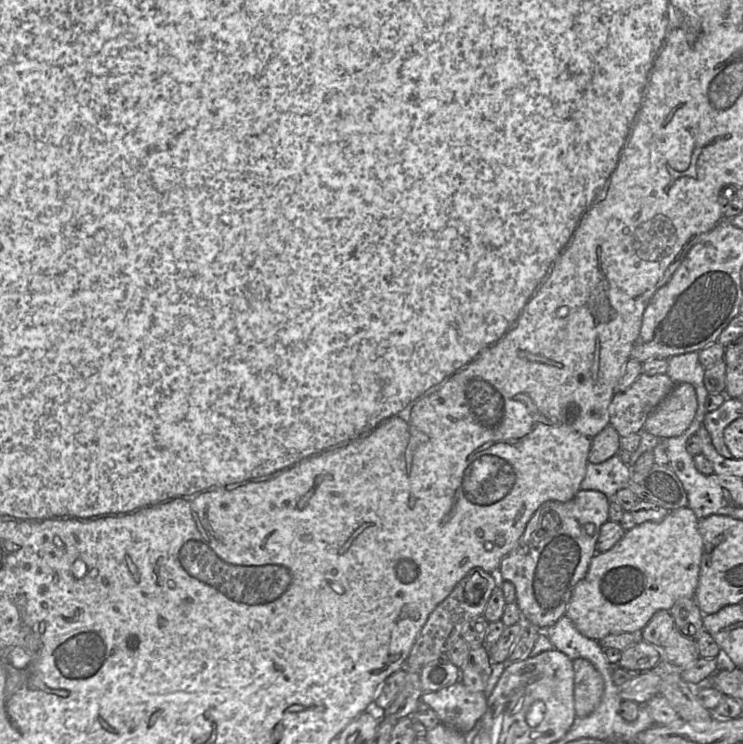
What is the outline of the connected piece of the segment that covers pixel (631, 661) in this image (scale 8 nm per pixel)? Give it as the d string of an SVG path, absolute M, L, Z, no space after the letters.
M641 639L621 652L618 667L641 673L654 668L662 659L661 649Z

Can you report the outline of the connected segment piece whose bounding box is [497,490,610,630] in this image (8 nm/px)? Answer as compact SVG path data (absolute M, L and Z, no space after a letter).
M579 490L568 502L547 501L532 515L514 549L501 560L497 575L499 581L509 581L516 589L516 603L522 616L541 630L546 630L565 615L575 585L588 571L597 553L596 543L601 526L609 520L610 499L595 490Z

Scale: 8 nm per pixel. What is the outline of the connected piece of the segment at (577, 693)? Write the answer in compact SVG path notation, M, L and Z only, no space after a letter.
M584 658L572 661L574 670L574 708L577 717L591 714L604 693L604 679L596 667Z

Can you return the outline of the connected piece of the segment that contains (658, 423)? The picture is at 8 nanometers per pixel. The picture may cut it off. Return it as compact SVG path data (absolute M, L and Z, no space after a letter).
M689 383L675 384L670 394L647 417L643 430L661 439L677 437L692 423L697 396Z

